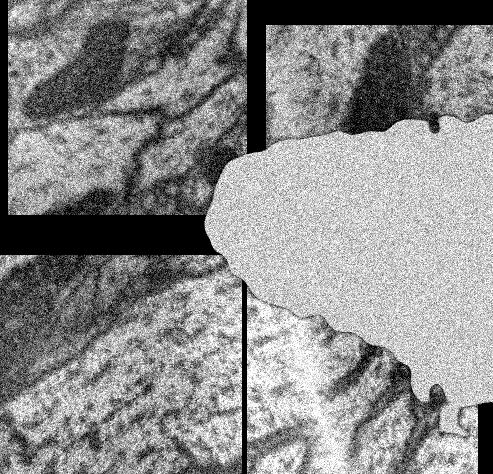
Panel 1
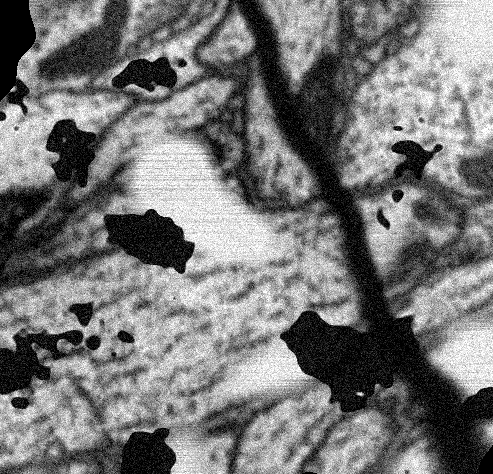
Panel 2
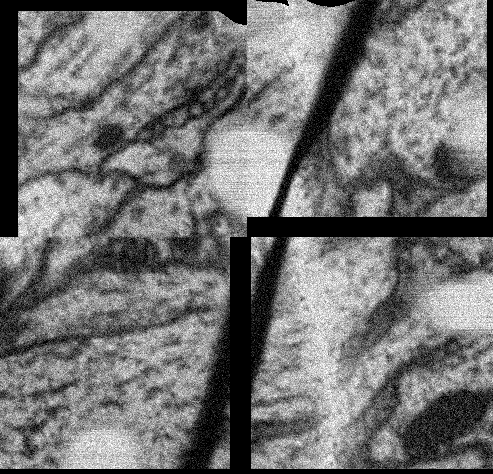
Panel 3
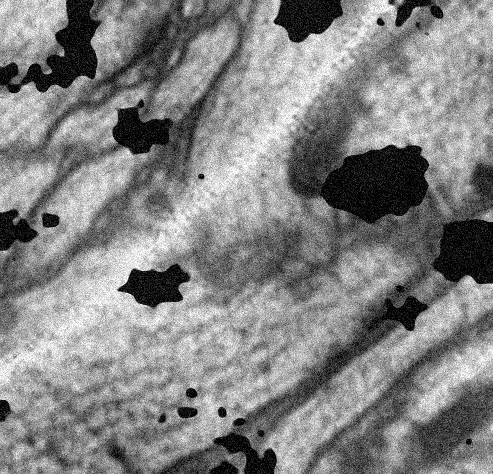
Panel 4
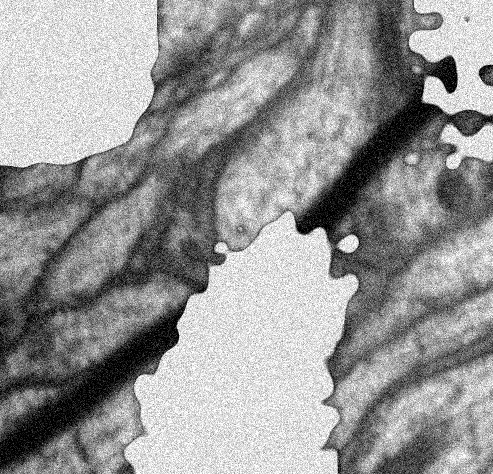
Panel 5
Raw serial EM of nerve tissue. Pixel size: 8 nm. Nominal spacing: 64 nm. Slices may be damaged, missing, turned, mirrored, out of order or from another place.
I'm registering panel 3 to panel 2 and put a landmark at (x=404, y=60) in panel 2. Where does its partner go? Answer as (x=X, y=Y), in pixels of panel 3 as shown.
(x=404, y=36)

